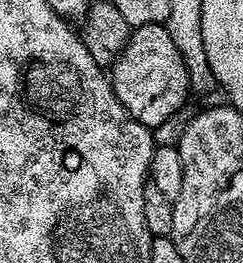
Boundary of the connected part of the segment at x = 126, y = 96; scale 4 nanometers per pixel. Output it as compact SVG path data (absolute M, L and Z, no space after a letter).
M164 24L138 25L129 34L127 47L111 67L113 90L129 114L141 125L157 126L187 105L191 97L187 63L179 55Z

